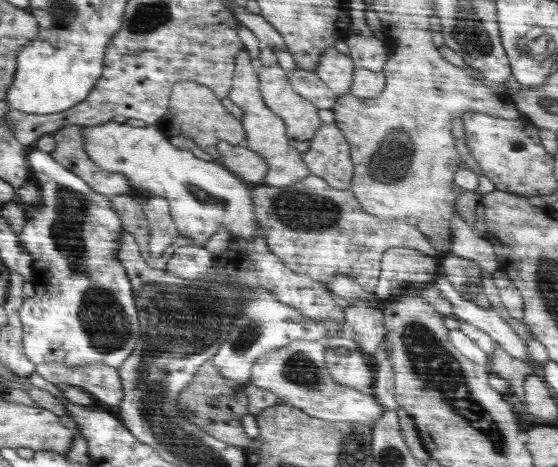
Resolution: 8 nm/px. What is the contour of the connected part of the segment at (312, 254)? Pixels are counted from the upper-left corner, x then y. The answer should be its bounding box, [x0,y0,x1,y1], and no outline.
[252,173,443,292]

